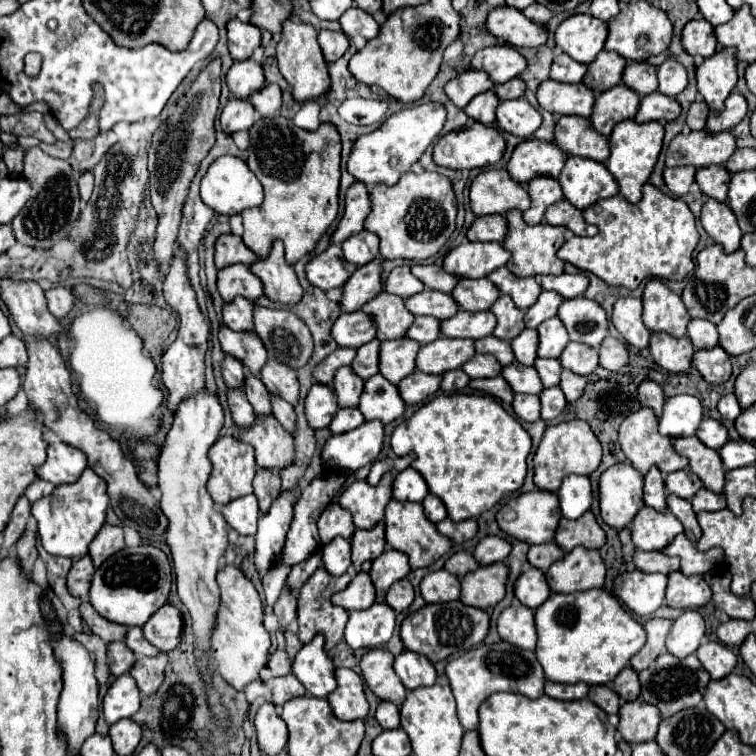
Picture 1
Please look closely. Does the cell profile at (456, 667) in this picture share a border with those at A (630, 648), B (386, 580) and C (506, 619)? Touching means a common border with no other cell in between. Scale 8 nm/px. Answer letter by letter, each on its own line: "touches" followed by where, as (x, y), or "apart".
A: touches (540, 665)
B: apart
C: touches (517, 646)

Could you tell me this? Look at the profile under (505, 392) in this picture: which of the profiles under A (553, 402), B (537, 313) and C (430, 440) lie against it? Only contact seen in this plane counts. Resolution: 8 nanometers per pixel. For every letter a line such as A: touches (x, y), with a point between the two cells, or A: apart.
A: apart
B: apart
C: touches (493, 397)

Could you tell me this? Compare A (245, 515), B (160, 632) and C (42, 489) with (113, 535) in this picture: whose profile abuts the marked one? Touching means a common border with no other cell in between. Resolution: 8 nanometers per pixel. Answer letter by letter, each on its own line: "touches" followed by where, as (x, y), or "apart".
A: apart
B: apart
C: apart

